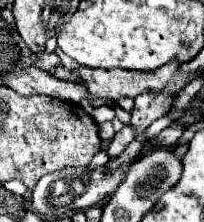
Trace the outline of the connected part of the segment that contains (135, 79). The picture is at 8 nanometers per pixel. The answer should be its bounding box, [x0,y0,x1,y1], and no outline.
[72,62,180,100]

